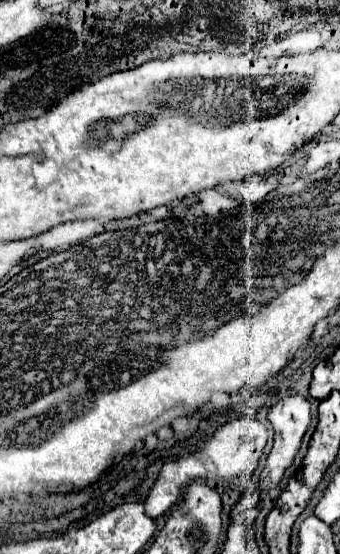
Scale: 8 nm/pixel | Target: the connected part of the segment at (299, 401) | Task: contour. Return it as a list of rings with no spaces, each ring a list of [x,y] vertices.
[[[292,395],[292,397],[284,397],[280,399],[268,413],[268,419],[274,427],[274,447],[268,455],[268,461],[266,461],[266,467],[260,475],[260,487],[266,487],[272,489],[276,487],[280,481],[282,481],[282,475],[284,471],[294,463],[298,451],[300,451],[300,445],[302,445],[302,437],[310,425],[310,403],[306,397],[302,395]]]

